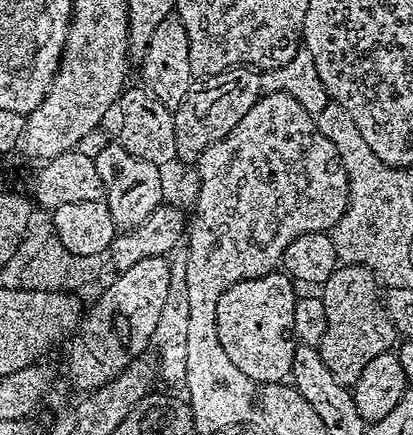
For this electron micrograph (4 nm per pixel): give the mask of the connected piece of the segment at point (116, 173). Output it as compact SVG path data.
M112 144L102 149L95 158L97 173L101 175L101 184L105 191L105 201L119 232L137 229L148 220L159 206L164 205L163 174L158 166L149 164L149 160L137 160L121 144Z

